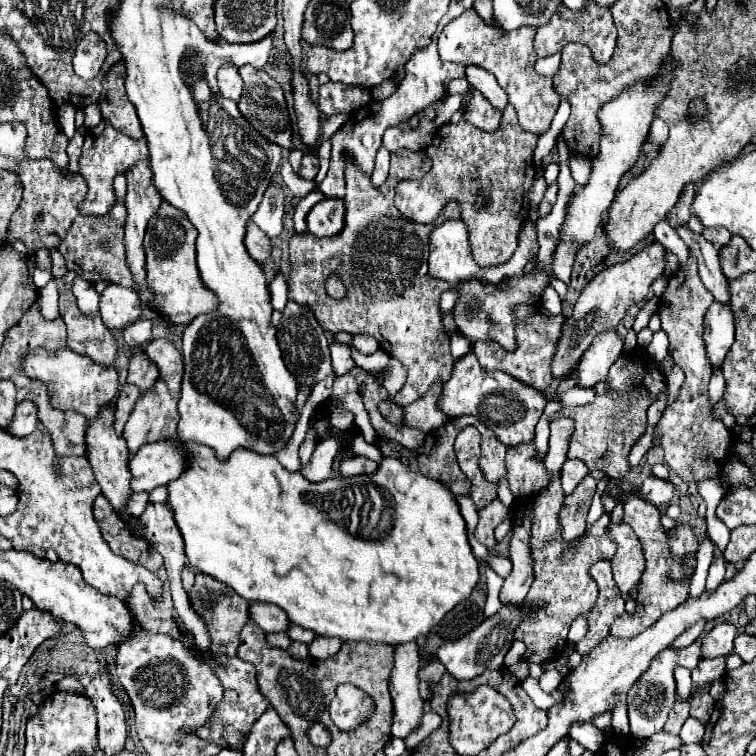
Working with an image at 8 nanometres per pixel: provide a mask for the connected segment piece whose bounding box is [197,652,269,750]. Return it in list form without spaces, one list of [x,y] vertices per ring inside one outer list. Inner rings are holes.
[[[199,652],[197,654],[199,662],[205,662],[213,668],[213,674],[219,678],[223,684],[223,700],[215,706],[209,722],[199,728],[199,734],[203,740],[217,744],[221,748],[241,748],[255,724],[255,720],[269,708],[269,700],[261,696],[257,680],[255,680],[255,668],[253,664],[247,664],[239,660],[237,656],[213,656],[213,652]]]

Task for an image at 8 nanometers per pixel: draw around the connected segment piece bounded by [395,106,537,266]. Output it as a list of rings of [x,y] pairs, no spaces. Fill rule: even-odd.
[[[509,106],[503,110],[501,126],[495,132],[479,130],[465,120],[457,124],[443,124],[425,150],[433,162],[431,170],[419,180],[401,182],[397,186],[395,206],[405,218],[429,224],[449,200],[457,200],[461,220],[469,228],[475,262],[479,266],[505,264],[513,256],[517,248],[517,234],[529,216],[525,190],[529,190],[535,180],[531,156],[535,144],[537,136],[527,134],[517,124],[517,116]]]

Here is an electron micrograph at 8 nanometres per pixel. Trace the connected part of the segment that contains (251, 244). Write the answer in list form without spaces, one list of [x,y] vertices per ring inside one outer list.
[[[249,222],[249,226],[247,226],[245,246],[247,246],[247,252],[251,254],[251,258],[257,260],[259,264],[263,264],[271,254],[271,240],[269,240],[269,236],[265,236],[265,232],[255,222]]]

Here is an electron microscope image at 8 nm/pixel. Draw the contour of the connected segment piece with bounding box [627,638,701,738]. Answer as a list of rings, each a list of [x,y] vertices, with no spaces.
[[[697,638],[691,646],[679,650],[679,652],[667,648],[661,654],[655,656],[655,660],[649,664],[649,668],[641,674],[641,678],[627,692],[629,728],[631,728],[631,734],[635,738],[651,736],[653,732],[657,732],[657,730],[663,728],[663,724],[667,720],[667,714],[669,714],[669,708],[673,708],[673,702],[677,700],[675,698],[675,678],[673,678],[675,664],[681,664],[681,666],[693,670],[693,668],[697,668],[699,660],[701,660],[701,638]]]

